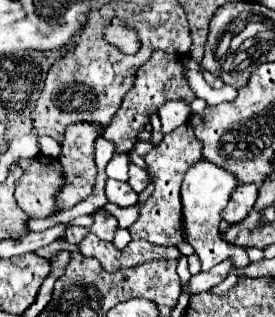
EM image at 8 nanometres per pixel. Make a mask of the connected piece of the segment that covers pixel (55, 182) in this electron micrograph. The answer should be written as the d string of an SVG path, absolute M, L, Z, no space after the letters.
M46 155L32 159L20 159L22 177L16 183L16 203L28 217L50 217L54 215L54 195L60 191L62 171L60 163Z

